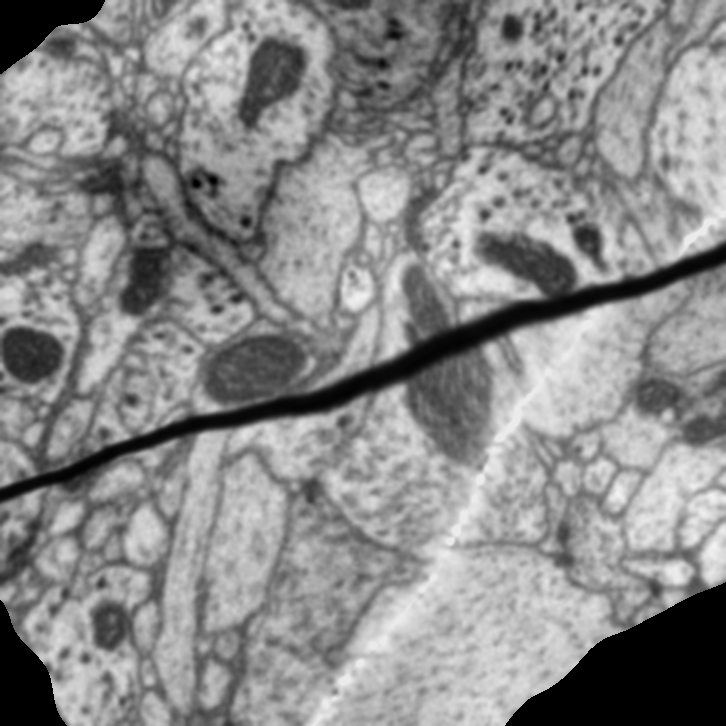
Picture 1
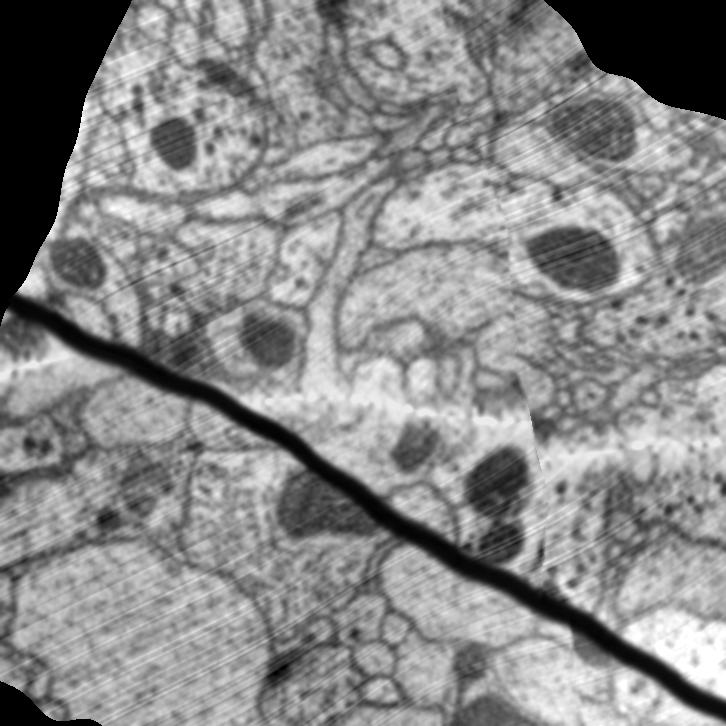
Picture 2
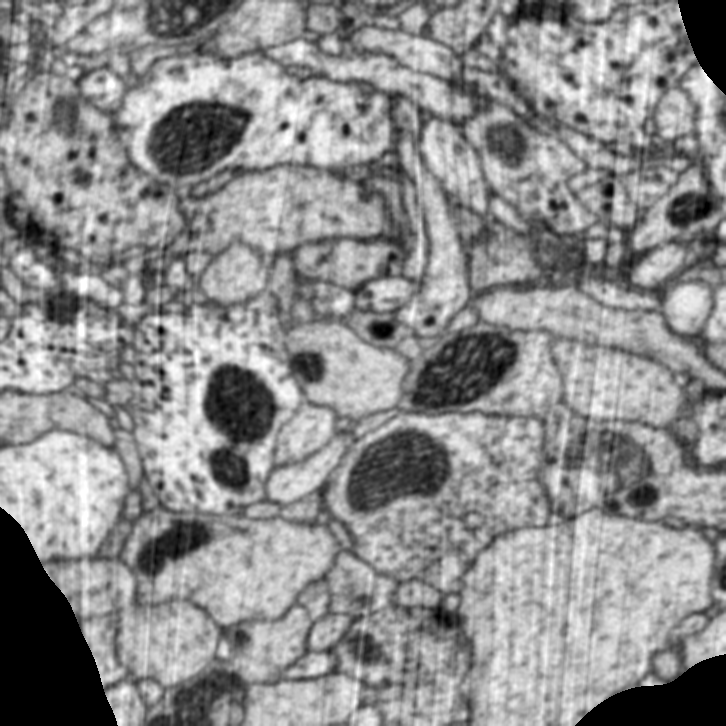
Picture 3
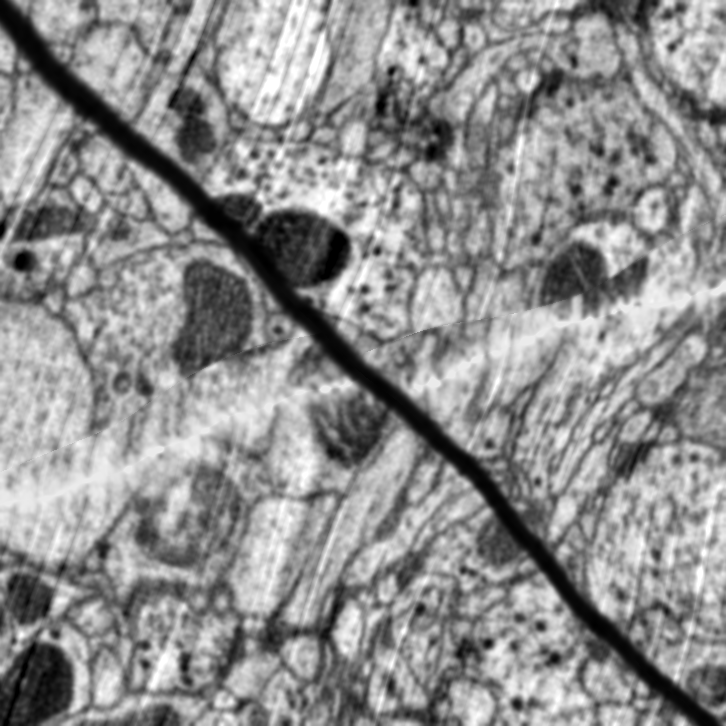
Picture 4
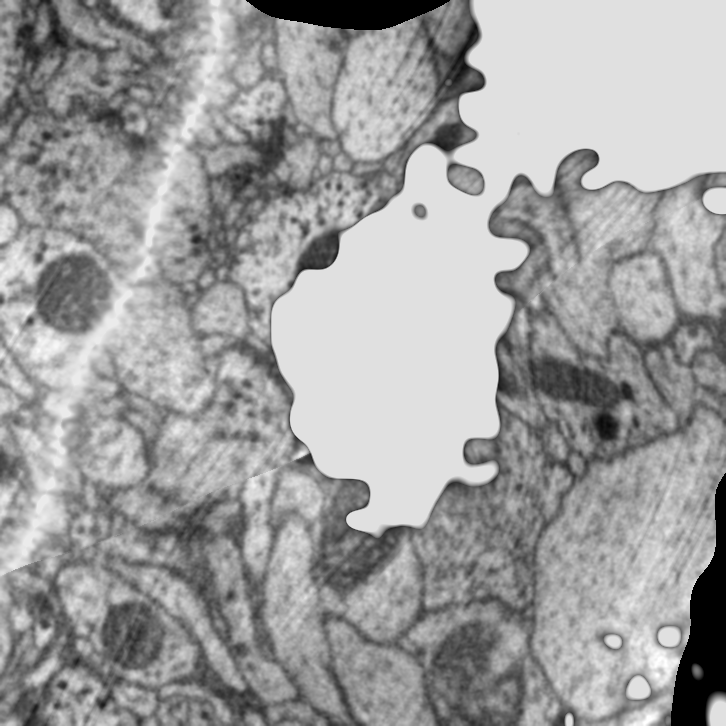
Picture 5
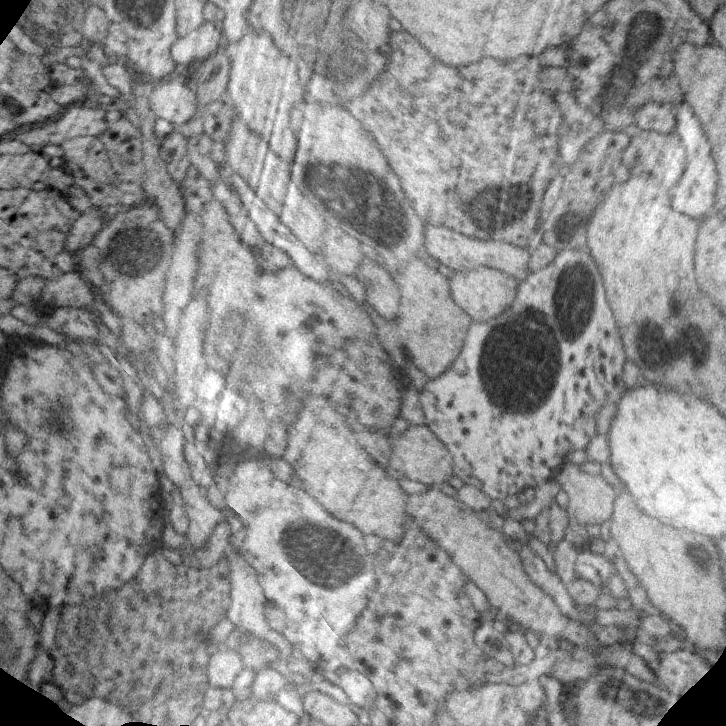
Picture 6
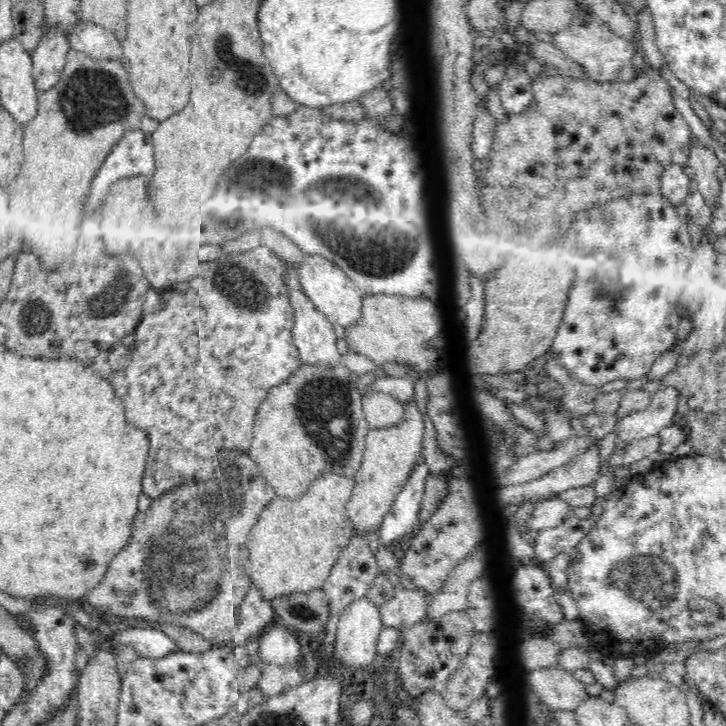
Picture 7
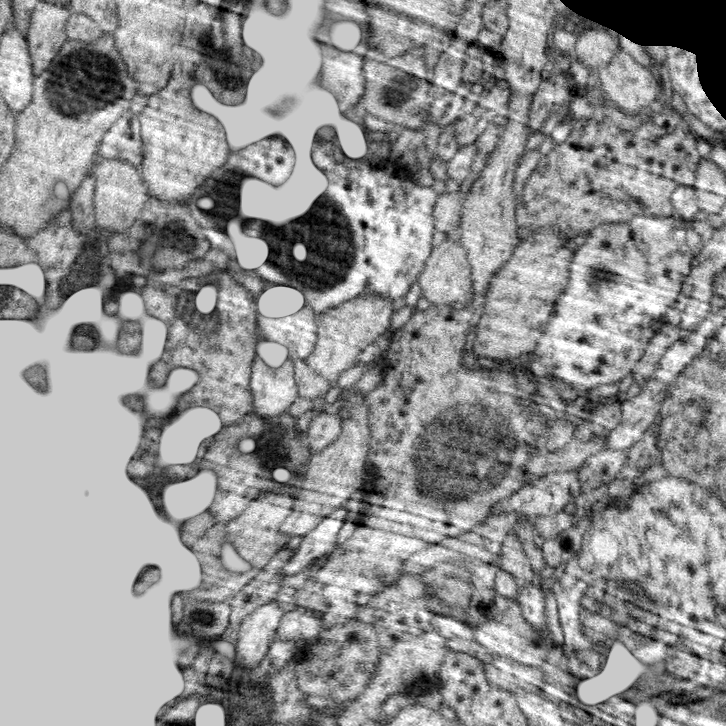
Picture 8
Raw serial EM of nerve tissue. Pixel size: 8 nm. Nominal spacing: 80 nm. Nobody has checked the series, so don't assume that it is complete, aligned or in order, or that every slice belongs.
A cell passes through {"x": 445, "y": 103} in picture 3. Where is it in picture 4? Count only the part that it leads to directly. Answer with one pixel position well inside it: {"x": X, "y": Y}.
{"x": 581, "y": 436}

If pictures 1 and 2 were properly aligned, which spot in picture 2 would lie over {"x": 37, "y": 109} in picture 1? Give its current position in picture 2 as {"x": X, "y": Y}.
{"x": 400, "y": 22}

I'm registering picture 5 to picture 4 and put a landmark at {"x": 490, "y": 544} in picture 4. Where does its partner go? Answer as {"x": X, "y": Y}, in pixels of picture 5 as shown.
{"x": 144, "y": 644}

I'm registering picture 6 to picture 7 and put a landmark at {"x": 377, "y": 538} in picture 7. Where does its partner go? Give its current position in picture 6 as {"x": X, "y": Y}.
{"x": 236, "y": 159}

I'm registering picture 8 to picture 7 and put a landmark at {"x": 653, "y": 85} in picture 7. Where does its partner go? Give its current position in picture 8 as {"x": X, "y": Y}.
{"x": 670, "y": 123}

